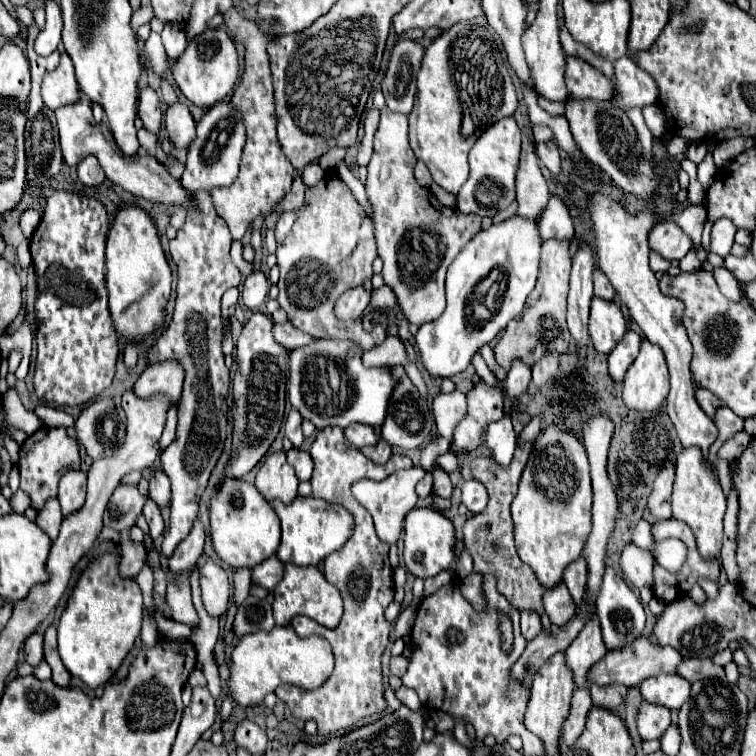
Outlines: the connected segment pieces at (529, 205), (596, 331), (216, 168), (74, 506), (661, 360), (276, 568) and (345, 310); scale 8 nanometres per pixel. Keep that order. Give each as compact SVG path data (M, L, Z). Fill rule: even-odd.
M523 132L523 152L517 170L517 200L519 214L533 220L537 220L541 208L549 200L547 180L539 168L535 154L535 142L527 132Z
M593 298L589 316L589 336L597 352L609 354L623 338L627 326L621 308L615 302Z
M229 102L215 104L205 112L205 116L197 122L197 138L189 148L187 166L181 176L181 184L189 192L197 190L213 190L213 186L231 186L239 172L241 150L245 144L245 128L241 122L241 114L229 106Z
M71 470L71 472L63 474L63 478L59 482L59 496L57 496L63 516L69 516L83 506L85 492L87 492L85 478L87 478L87 474L83 470Z
M643 340L641 352L623 382L623 402L627 408L635 412L659 412L669 394L669 368L663 350Z
M271 556L269 560L251 570L251 578L255 584L263 586L265 590L273 590L283 578L283 564L277 560L277 556Z
M365 288L347 290L335 304L337 318L343 322L355 322L363 314L363 310L367 308L369 298L371 298L371 292L367 292Z

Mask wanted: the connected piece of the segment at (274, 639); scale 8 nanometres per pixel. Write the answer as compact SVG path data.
M275 626L271 632L241 636L231 654L231 676L227 694L239 706L261 704L281 684L295 684L307 690L321 686L333 670L331 646L321 638L299 638L291 626Z

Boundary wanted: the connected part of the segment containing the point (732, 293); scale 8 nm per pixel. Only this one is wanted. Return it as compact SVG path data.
M723 266L721 268L713 268L713 276L717 280L717 286L719 290L731 298L731 300L737 300L739 298L739 290L737 290L737 280L733 278L733 274L729 270L725 270Z

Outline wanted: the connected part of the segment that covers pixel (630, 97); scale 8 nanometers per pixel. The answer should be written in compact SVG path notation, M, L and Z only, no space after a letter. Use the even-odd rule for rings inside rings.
M627 56L615 64L615 88L609 100L615 108L627 112L657 102L657 86L653 78L639 70Z

